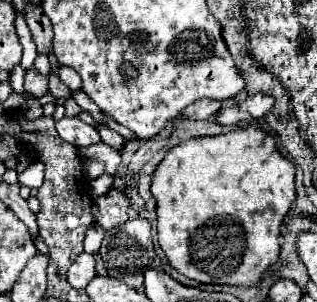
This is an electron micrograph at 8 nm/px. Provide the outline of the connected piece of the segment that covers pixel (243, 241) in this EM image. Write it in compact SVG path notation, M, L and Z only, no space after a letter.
M245 127L245 129L237 129L237 131L229 131L229 133L221 133L221 135L211 135L211 137L195 137L189 139L185 143L175 145L173 149L167 151L165 159L157 165L153 179L151 179L151 195L157 201L157 235L159 235L159 245L163 249L163 253L167 255L167 261L173 269L177 269L181 275L195 279L199 283L221 283L221 285L255 285L259 281L259 277L277 261L279 257L279 227L287 215L287 211L291 209L291 203L295 199L295 167L289 159L285 159L279 151L277 145L273 141L273 137L269 137L265 131L257 129L257 127Z

